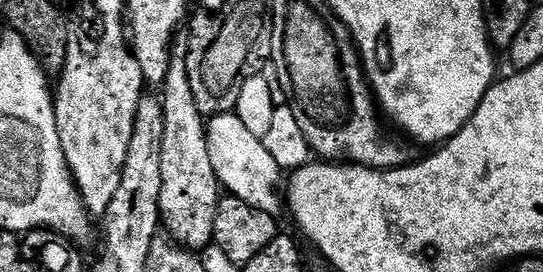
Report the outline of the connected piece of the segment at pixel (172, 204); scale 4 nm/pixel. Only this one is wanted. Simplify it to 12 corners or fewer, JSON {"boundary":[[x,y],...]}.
{"boundary":[[186,33],[161,87],[159,217],[203,252],[221,187],[189,84]]}

